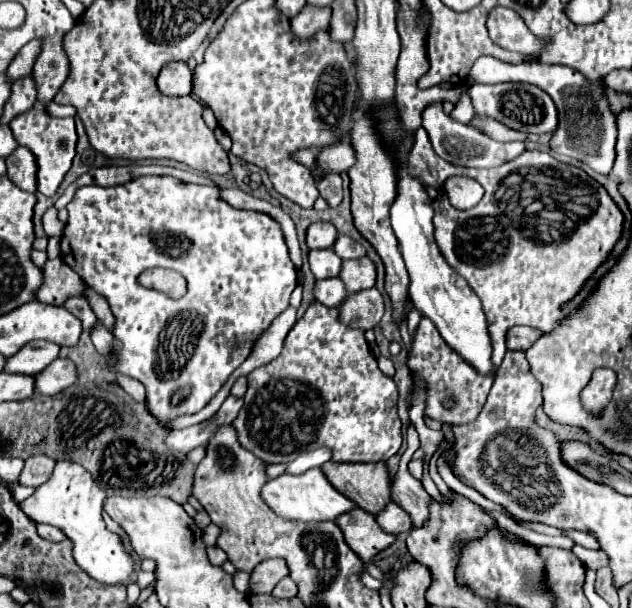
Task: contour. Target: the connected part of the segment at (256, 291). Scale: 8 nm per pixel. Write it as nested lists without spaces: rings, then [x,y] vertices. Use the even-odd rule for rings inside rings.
[[[140,176],[140,178],[136,178],[136,182],[128,182],[128,184],[112,186],[112,188],[102,188],[102,186],[78,188],[72,202],[66,206],[66,210],[68,210],[68,224],[66,224],[62,240],[60,240],[60,256],[82,278],[82,282],[86,282],[98,294],[104,294],[104,298],[110,304],[110,310],[116,318],[114,328],[112,328],[112,336],[114,336],[116,344],[114,344],[114,350],[110,352],[108,370],[112,374],[124,374],[124,376],[136,378],[138,382],[142,382],[146,386],[146,400],[150,404],[150,410],[158,418],[160,426],[164,426],[164,428],[166,428],[166,422],[176,416],[194,414],[194,412],[202,410],[214,398],[214,394],[224,386],[228,376],[248,358],[248,354],[254,348],[254,342],[290,306],[290,294],[296,288],[298,276],[296,276],[296,266],[288,258],[288,246],[284,242],[280,224],[276,220],[268,218],[268,214],[252,212],[252,210],[236,210],[234,206],[228,206],[228,202],[224,202],[220,198],[220,190],[214,186],[186,184],[172,176]],[[156,266],[172,268],[172,270],[180,272],[188,282],[188,292],[182,298],[172,300],[158,290],[144,288],[138,282],[138,276],[146,268],[156,268]]]

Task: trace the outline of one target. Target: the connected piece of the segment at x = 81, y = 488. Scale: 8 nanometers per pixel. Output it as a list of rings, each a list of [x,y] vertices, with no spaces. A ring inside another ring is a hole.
[[[60,460],[54,468],[52,478],[46,484],[38,486],[32,496],[28,496],[24,502],[20,502],[20,508],[34,522],[42,522],[42,524],[60,528],[74,542],[76,564],[84,572],[88,572],[92,578],[96,578],[98,582],[104,582],[104,584],[128,586],[134,582],[134,576],[132,576],[134,562],[132,562],[132,556],[124,550],[120,538],[116,534],[112,534],[102,520],[104,498],[106,498],[104,490],[100,486],[96,486],[92,476],[80,464]]]

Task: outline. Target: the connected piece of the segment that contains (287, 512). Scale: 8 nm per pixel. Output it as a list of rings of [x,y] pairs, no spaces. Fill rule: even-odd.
[[[320,468],[308,470],[308,472],[300,474],[300,476],[282,474],[282,476],[274,478],[274,480],[270,480],[262,490],[262,498],[282,518],[302,520],[302,522],[336,520],[340,514],[346,514],[346,512],[356,508],[356,504],[350,498],[346,498],[344,494],[334,490],[334,486],[328,482],[328,478],[324,476],[324,472]]]

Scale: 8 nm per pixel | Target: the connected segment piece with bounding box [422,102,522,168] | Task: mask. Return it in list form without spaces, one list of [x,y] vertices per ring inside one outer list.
[[[434,102],[432,106],[426,106],[422,110],[422,126],[430,136],[430,142],[434,146],[434,152],[444,158],[446,162],[458,164],[458,166],[470,166],[470,168],[496,168],[508,160],[514,160],[522,152],[520,142],[496,142],[484,136],[482,132],[468,128],[466,124],[460,124],[446,116],[442,112],[442,102]]]

